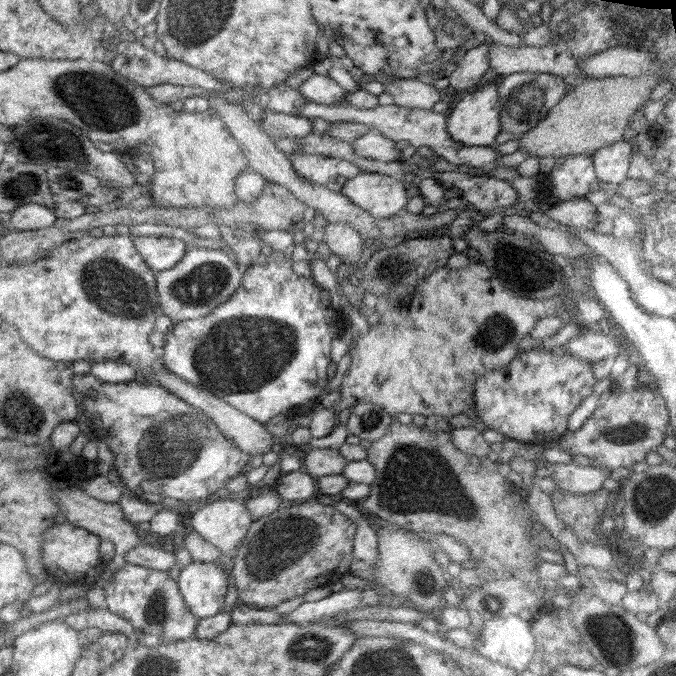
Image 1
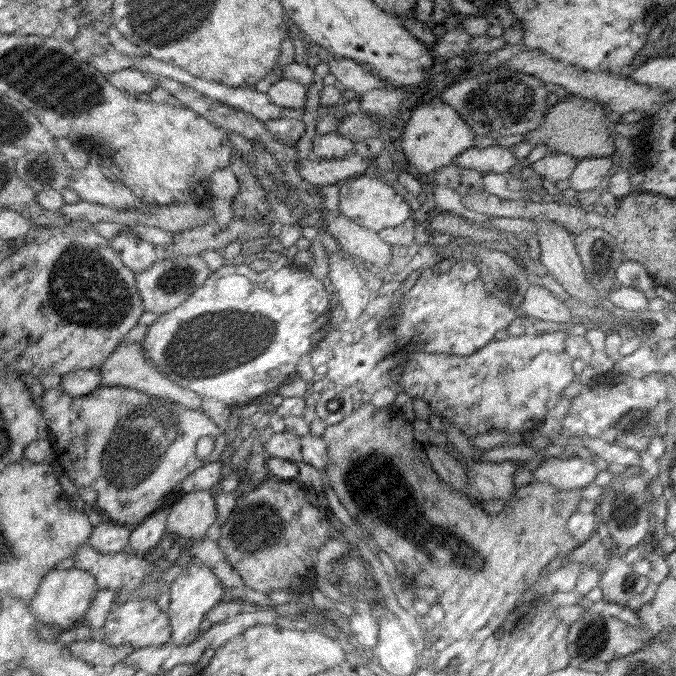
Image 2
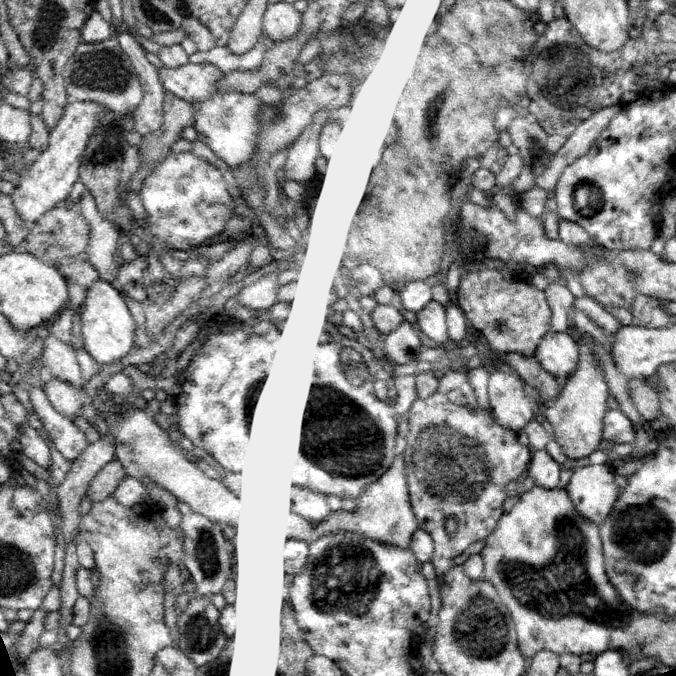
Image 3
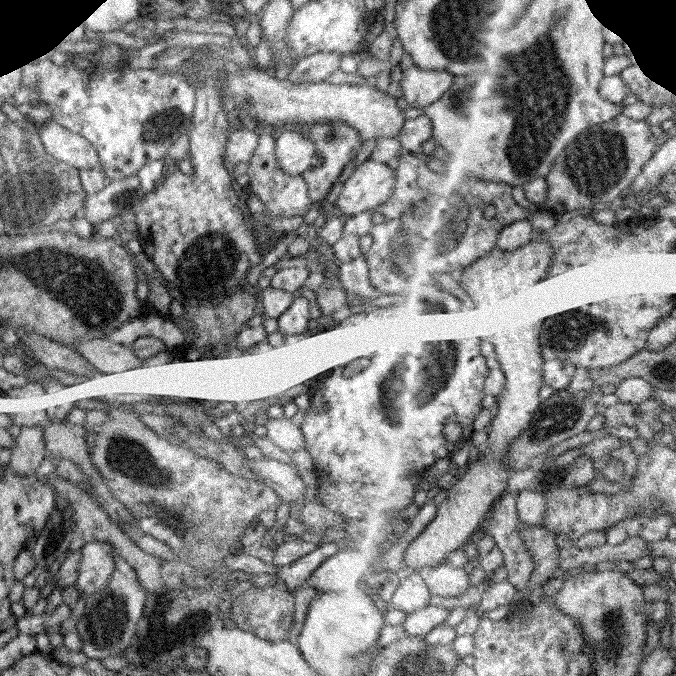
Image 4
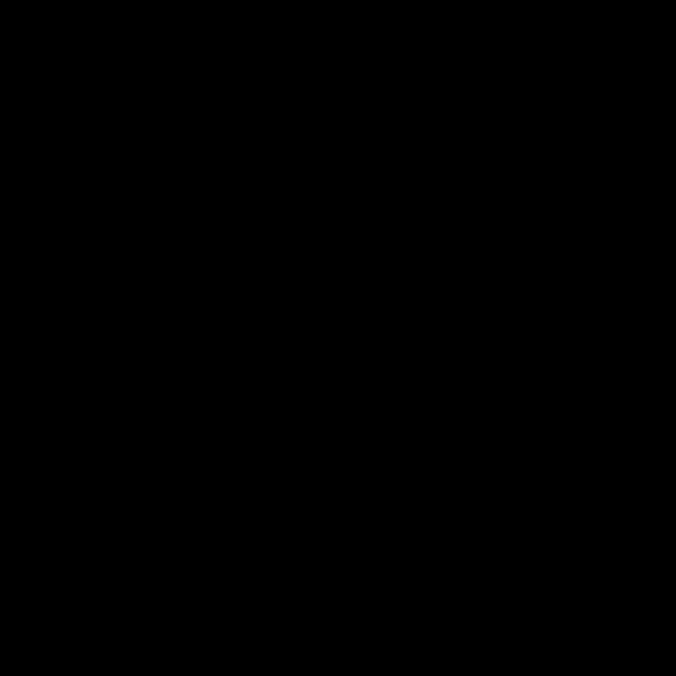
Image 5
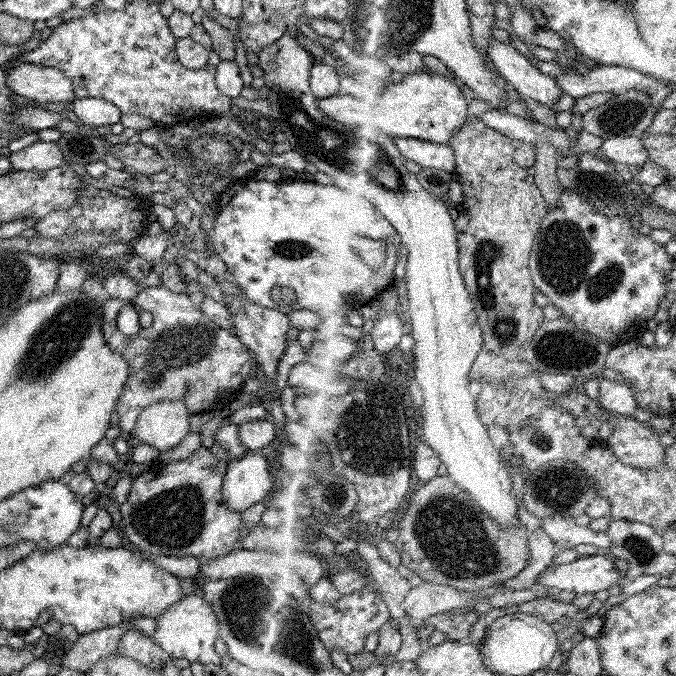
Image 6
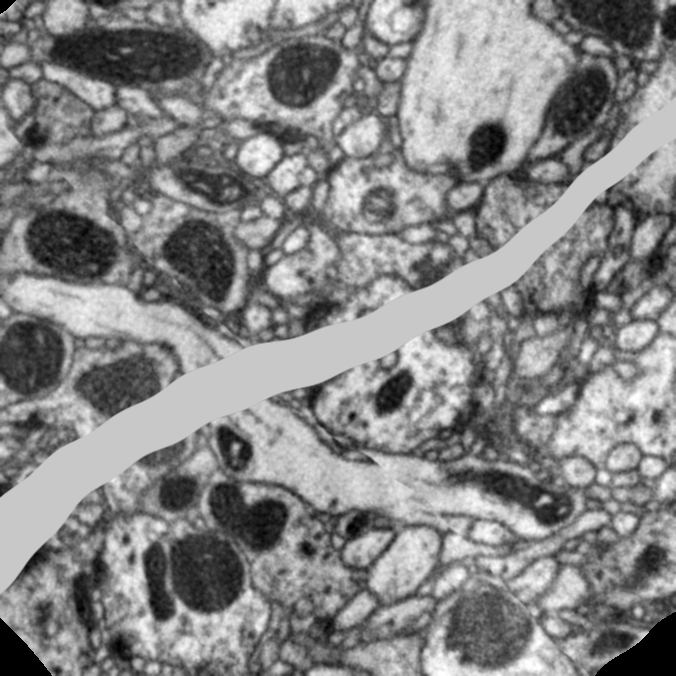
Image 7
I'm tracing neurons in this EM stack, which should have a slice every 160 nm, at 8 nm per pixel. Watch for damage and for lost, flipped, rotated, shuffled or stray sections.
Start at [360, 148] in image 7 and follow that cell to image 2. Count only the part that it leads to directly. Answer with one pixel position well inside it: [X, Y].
[193, 515]

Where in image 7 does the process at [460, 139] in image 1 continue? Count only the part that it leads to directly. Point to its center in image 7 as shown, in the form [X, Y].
[398, 572]

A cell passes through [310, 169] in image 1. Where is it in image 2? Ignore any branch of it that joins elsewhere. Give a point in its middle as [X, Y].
[320, 173]

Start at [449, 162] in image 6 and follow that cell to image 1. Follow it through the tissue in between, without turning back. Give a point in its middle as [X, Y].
[374, 190]

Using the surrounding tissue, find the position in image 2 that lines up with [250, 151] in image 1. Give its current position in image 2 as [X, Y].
[231, 156]

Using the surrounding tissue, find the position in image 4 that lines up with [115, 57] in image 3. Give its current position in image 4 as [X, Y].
[93, 617]

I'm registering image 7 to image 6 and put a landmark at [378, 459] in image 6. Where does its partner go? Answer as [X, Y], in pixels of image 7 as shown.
[174, 236]

